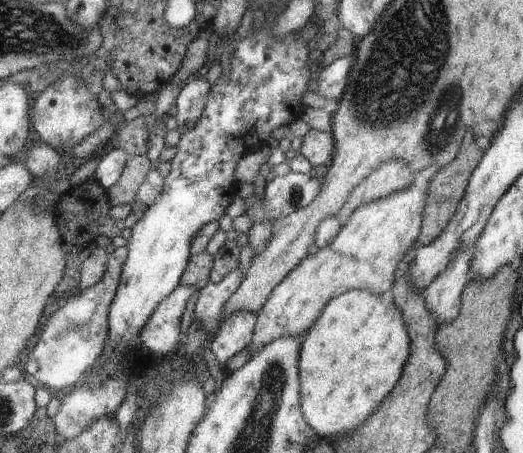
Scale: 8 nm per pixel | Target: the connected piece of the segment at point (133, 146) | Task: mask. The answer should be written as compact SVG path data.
M143 115L139 116L135 122L126 124L127 128L122 128L121 126L120 132L116 133L110 139L110 143L100 150L101 154L114 146L123 148L123 152L126 152L130 157L133 155L150 154L147 148L145 148L147 130L145 130L146 124L143 122L143 117Z

